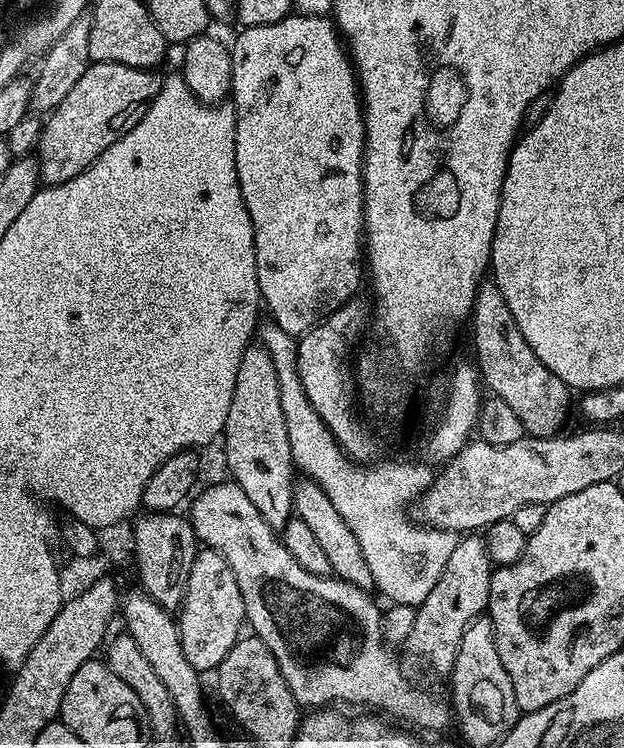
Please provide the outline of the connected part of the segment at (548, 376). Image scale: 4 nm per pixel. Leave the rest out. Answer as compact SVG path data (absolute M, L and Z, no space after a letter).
M494 282L481 283L476 292L476 301L470 313L472 324L472 344L476 347L475 367L485 385L488 384L491 395L502 398L514 414L518 414L518 422L522 422L525 433L532 438L551 438L561 431L560 428L568 420L568 395L570 389L530 350L526 338L522 338L522 330L518 330L518 322L514 322L514 314L510 314L510 306L506 306L506 298L502 298L502 290Z

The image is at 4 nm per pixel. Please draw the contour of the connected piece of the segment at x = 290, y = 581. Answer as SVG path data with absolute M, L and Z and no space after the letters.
M228 482L228 484L212 484L205 490L205 492L199 492L200 491L197 491L195 493L194 499L191 501L191 504L193 504L192 513L190 513L192 528L196 532L197 541L199 541L203 547L213 548L218 554L222 554L222 558L226 558L230 570L234 570L234 578L238 582L238 590L242 590L242 602L244 603L244 614L247 623L250 625L250 628L252 624L251 631L268 647L270 654L274 654L274 658L278 662L278 670L282 670L282 678L286 678L286 686L290 686L290 694L294 694L297 705L304 706L304 704L312 704L308 706L344 706L340 704L361 704L361 706L364 707L361 709L375 710L377 713L383 714L385 717L391 718L393 721L401 720L401 722L396 721L401 725L413 724L416 728L429 728L432 732L442 731L443 728L447 726L448 720L450 724L449 705L445 703L445 701L443 704L438 697L431 696L428 692L423 692L418 685L412 684L410 677L404 676L403 666L396 661L396 656L392 653L395 651L389 647L384 638L382 608L379 608L379 606L368 597L369 593L365 591L365 589L350 586L345 580L315 576L306 570L302 570L302 566L298 566L298 562L292 557L288 547L284 545L283 539L277 534L277 531L273 530L270 525L267 524L266 519L264 519L262 514L258 512L257 507L250 502L250 499L243 493L243 490L237 483Z

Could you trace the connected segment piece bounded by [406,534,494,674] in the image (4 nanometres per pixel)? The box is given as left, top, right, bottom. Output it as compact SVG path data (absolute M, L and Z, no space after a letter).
M468 534L457 539L454 554L446 561L442 578L434 585L434 590L416 608L414 630L406 641L409 648L428 668L437 668L444 674L451 673L458 658L458 646L462 646L462 634L478 619L485 615L490 598L490 578L494 571L492 559L483 539L476 534Z

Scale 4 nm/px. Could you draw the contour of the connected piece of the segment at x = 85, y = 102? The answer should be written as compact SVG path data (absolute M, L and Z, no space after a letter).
M114 62L89 63L74 90L44 120L38 145L41 181L48 186L61 184L85 172L114 142L138 126L158 94L161 79L161 73L150 68Z

